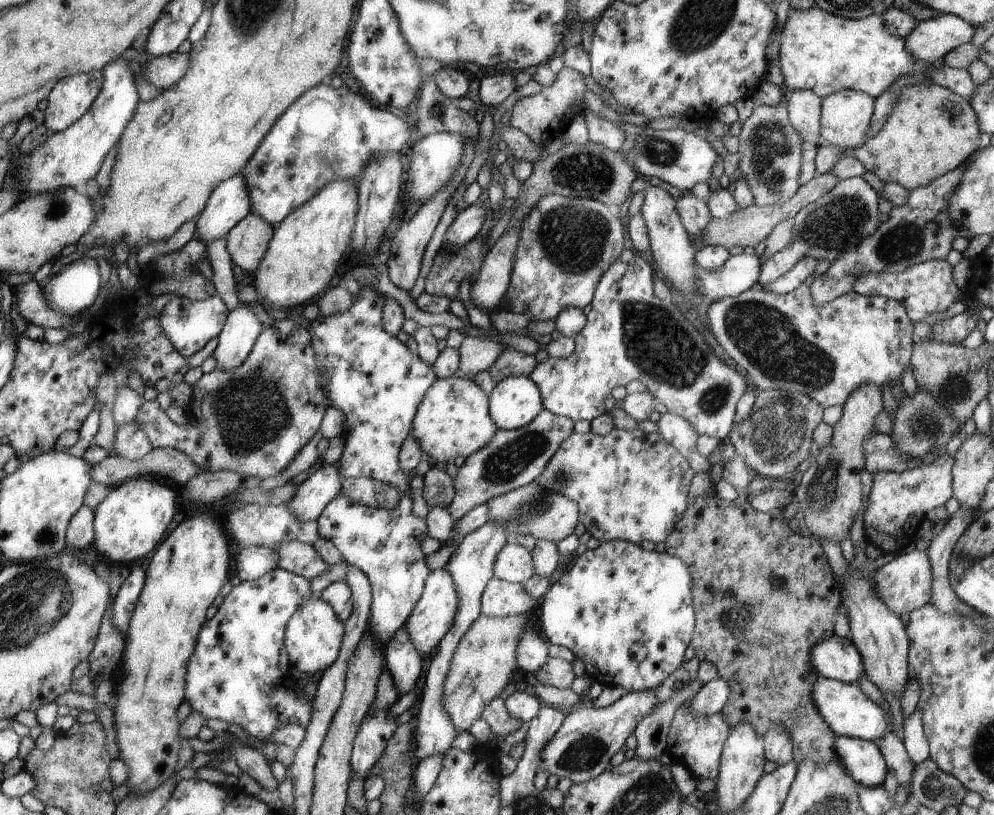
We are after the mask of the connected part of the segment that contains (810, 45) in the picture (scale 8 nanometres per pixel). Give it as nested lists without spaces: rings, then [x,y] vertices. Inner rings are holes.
[[[816,6],[804,9],[791,9],[788,13],[788,18],[784,23],[783,29],[781,30],[781,35],[779,36],[779,51],[778,51],[778,62],[777,65],[780,67],[782,74],[784,76],[784,86],[787,86],[790,90],[811,90],[819,96],[821,99],[830,96],[835,92],[852,89],[855,91],[862,91],[863,93],[868,93],[868,96],[873,96],[878,98],[884,91],[888,90],[889,86],[900,78],[904,74],[918,74],[922,73],[934,63],[926,63],[925,61],[918,60],[914,55],[909,53],[906,49],[906,40],[903,38],[894,36],[892,33],[887,31],[886,21],[883,19],[882,15],[870,15],[861,19],[847,19],[844,17],[839,17],[838,15],[826,12],[824,9],[818,8]]]

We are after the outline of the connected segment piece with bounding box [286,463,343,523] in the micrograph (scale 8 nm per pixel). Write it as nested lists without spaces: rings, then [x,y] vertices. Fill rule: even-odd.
[[[320,463],[311,476],[297,486],[297,491],[286,506],[303,523],[316,521],[339,495],[342,480],[342,470],[335,464]]]

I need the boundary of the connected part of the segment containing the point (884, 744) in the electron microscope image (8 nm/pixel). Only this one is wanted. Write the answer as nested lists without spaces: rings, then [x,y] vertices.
[[[888,731],[882,739],[876,741],[886,766],[894,773],[899,786],[905,786],[910,794],[911,778],[915,772],[915,761],[908,756],[906,745],[894,732]]]

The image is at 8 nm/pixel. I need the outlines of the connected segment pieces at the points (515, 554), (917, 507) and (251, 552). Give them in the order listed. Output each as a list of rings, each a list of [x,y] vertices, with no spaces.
[[[516,542],[506,543],[495,560],[494,578],[522,584],[535,574],[534,553]]]
[[[942,452],[934,462],[901,473],[880,471],[872,474],[873,486],[862,516],[866,542],[883,553],[903,552],[906,546],[914,543],[927,512],[954,496],[954,462],[950,455]]]
[[[243,547],[241,555],[237,560],[236,576],[242,581],[256,581],[264,573],[270,572],[272,569],[277,568],[277,554],[276,551],[268,547]]]

